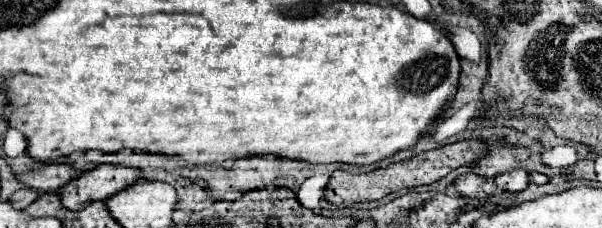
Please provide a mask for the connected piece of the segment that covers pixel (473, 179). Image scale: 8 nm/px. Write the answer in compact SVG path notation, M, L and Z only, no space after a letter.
M465 175L461 179L461 183L457 185L457 189L461 191L463 197L487 197L485 191L483 191L483 183L485 183L485 177L479 177L479 175Z

